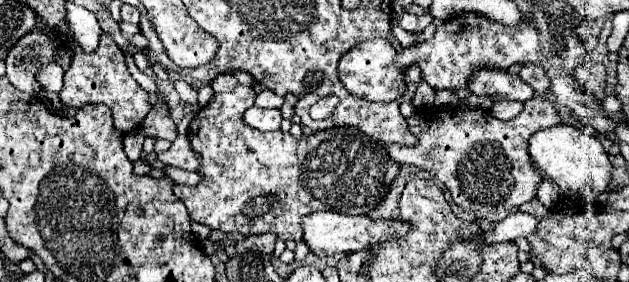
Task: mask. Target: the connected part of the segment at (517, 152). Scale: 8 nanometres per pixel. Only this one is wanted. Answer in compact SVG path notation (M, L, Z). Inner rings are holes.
M534 96L532 100L528 100L524 104L524 110L516 118L512 118L508 122L502 122L502 120L494 118L490 114L490 110L482 110L482 108L470 110L470 108L462 108L462 106L458 106L458 108L418 110L416 114L406 118L406 122L408 122L408 128L412 130L412 134L418 136L420 144L416 148L398 146L398 144L386 144L388 156L392 160L396 160L398 164L412 164L412 166L424 168L426 172L430 172L430 176L438 178L450 190L454 202L464 212L474 214L476 218L486 218L490 222L504 220L506 216L518 212L522 204L526 204L528 200L536 198L538 186L542 182L542 176L536 172L534 164L530 162L528 140L538 130L562 124L562 120L560 120L556 108L552 106L552 102L542 98L542 96Z

